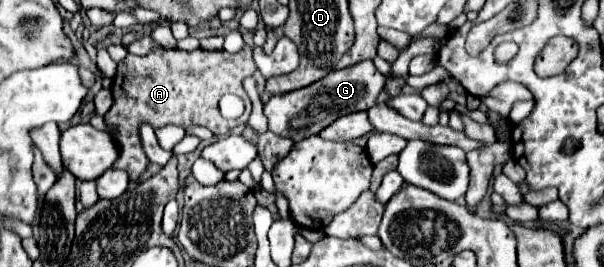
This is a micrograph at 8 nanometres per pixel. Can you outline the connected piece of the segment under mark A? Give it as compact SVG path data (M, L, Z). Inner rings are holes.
M244 44L244 48L236 54L230 54L226 50L208 52L202 48L192 52L156 48L146 56L128 54L118 64L118 72L112 80L114 104L104 116L108 126L118 128L118 134L114 138L120 146L120 158L114 162L114 168L126 170L130 174L130 180L138 180L138 176L150 164L138 142L138 128L144 122L152 124L154 128L166 124L176 124L182 128L206 126L216 136L226 136L232 128L246 124L252 112L252 102L242 88L242 80L254 72L256 64L252 60L252 48L248 44ZM228 92L244 100L246 110L242 118L236 120L222 118L218 110L218 100Z

